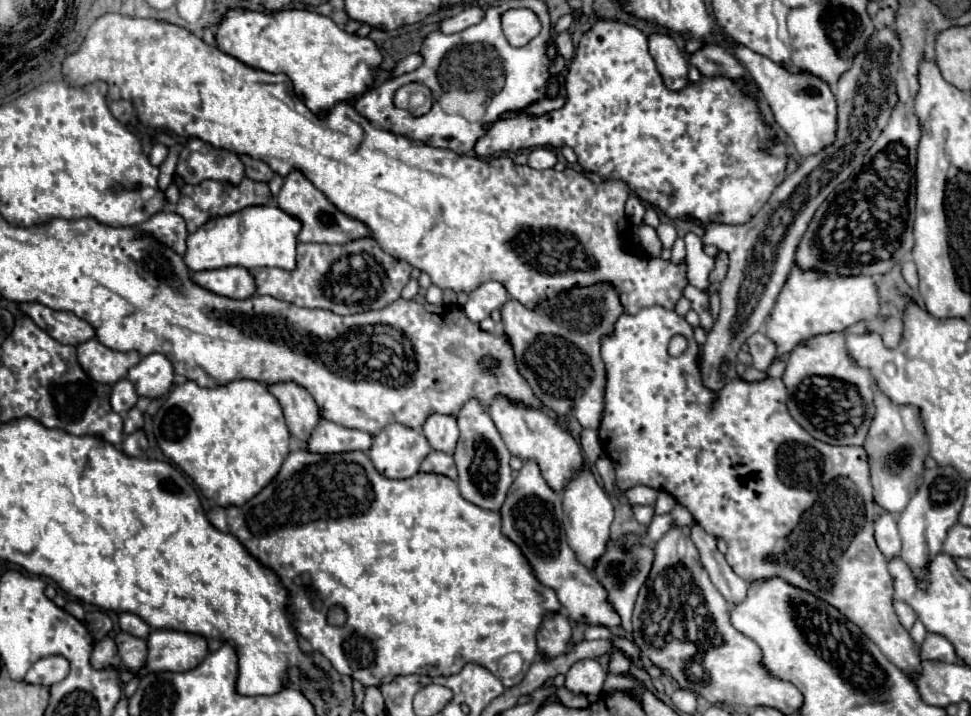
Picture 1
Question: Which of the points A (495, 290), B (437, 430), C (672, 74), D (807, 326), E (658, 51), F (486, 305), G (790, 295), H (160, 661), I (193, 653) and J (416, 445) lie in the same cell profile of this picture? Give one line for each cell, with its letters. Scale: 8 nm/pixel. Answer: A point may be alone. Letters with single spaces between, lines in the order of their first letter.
A F
B
C E
D G
H I
J

